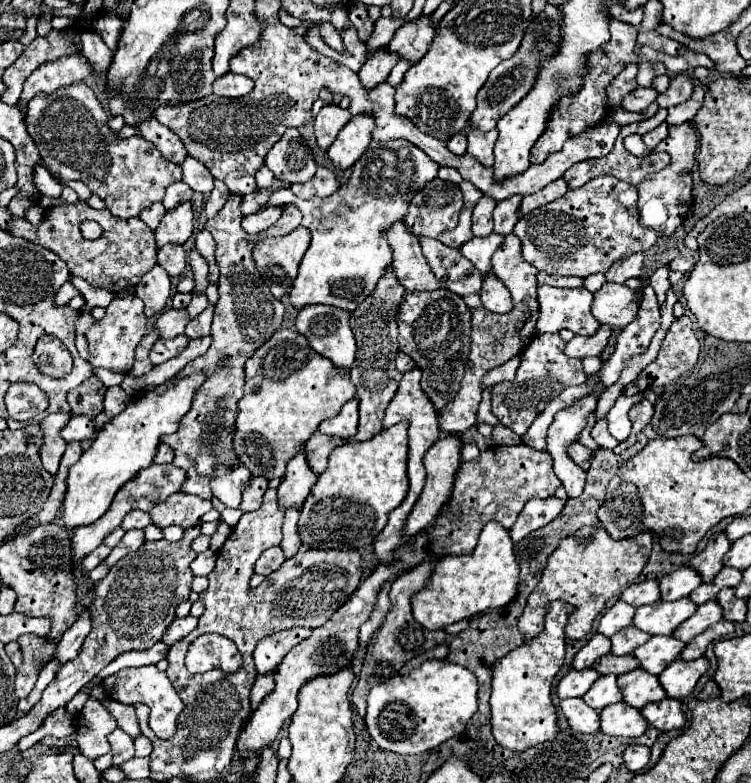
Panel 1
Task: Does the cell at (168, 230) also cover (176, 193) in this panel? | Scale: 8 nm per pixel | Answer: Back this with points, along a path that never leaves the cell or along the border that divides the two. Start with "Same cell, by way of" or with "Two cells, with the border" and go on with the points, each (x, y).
Two cells, with the border (167, 211), (177, 208), (178, 206), (180, 206), (181, 203), (192, 203)

